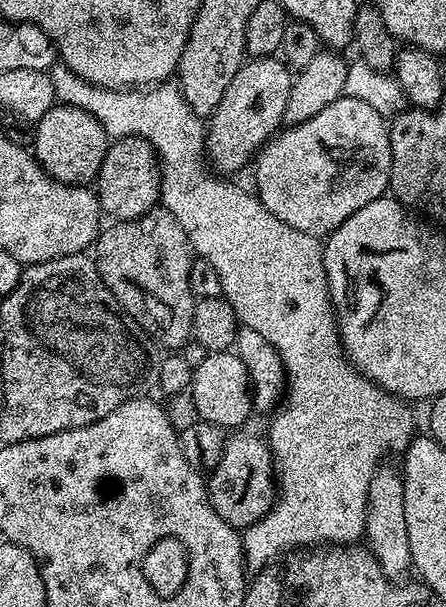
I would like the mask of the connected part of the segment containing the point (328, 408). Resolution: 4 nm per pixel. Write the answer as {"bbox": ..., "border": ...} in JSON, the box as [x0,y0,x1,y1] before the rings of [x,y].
{"bbox":[48,62,416,570],"border":[[[61,62],[51,64],[48,71],[52,78],[52,90],[57,103],[67,104],[68,106],[80,106],[80,110],[88,110],[88,114],[92,114],[96,118],[96,122],[100,122],[100,126],[104,126],[107,137],[114,140],[122,140],[126,136],[139,136],[147,140],[157,150],[158,163],[162,165],[161,207],[168,209],[172,214],[172,218],[176,218],[176,222],[180,222],[180,226],[184,226],[184,234],[188,234],[190,247],[194,249],[201,259],[207,260],[216,270],[218,281],[222,287],[222,296],[234,307],[234,313],[238,315],[239,325],[243,328],[256,330],[256,334],[268,338],[268,342],[272,342],[272,346],[280,354],[282,365],[286,367],[288,387],[285,389],[284,399],[281,401],[277,411],[269,417],[269,420],[271,420],[268,443],[271,452],[274,454],[276,499],[268,510],[268,514],[264,514],[255,524],[248,525],[241,533],[242,554],[246,558],[247,565],[251,569],[261,570],[273,565],[277,561],[274,559],[281,552],[287,551],[286,553],[289,553],[291,550],[306,550],[311,546],[350,546],[355,542],[361,541],[366,531],[368,486],[383,463],[382,455],[389,448],[394,452],[398,452],[397,454],[405,453],[406,448],[410,445],[410,441],[416,435],[416,429],[414,429],[414,420],[410,417],[409,410],[406,409],[409,408],[407,401],[399,400],[397,396],[394,396],[391,392],[386,392],[379,384],[374,384],[371,380],[367,380],[347,360],[346,354],[342,350],[342,339],[338,337],[338,322],[334,319],[334,307],[330,301],[328,278],[326,277],[324,262],[322,261],[323,245],[320,243],[319,237],[304,234],[304,230],[292,230],[292,226],[288,226],[288,222],[280,222],[280,218],[276,218],[276,214],[272,214],[267,208],[263,208],[262,203],[259,202],[257,195],[253,191],[247,190],[245,192],[240,185],[233,184],[230,181],[233,179],[223,178],[221,175],[211,171],[207,161],[204,159],[207,125],[204,123],[203,117],[197,116],[188,106],[188,102],[184,102],[182,92],[179,90],[177,83],[163,82],[145,88],[101,88],[92,82],[84,82],[84,78],[80,78],[67,64]]]}

